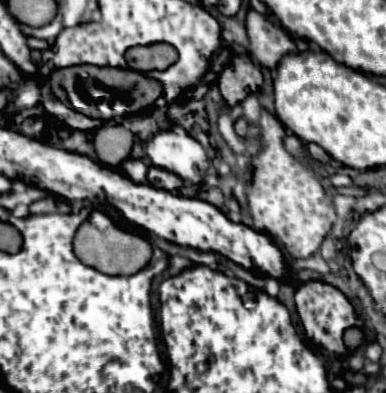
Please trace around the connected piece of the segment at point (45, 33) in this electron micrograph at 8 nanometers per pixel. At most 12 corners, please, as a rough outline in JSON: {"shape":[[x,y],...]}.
{"shape":[[53,20],[45,27],[32,28],[21,24],[26,36],[52,42],[64,26],[62,21]]}

